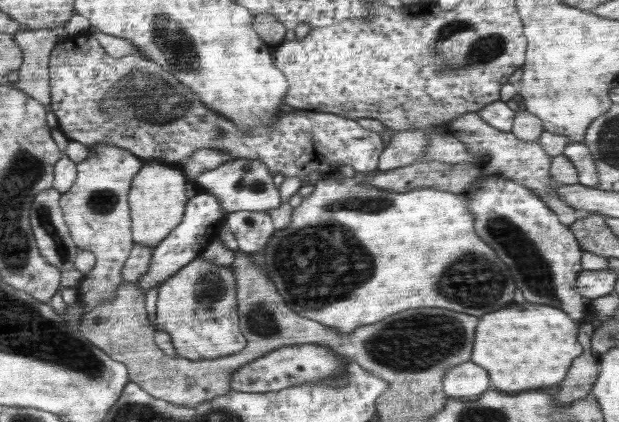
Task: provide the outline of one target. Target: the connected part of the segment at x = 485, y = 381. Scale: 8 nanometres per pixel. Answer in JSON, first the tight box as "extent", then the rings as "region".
{"extent":[443,362,489,399],"region":[[[463,362],[451,367],[443,375],[443,392],[447,397],[457,399],[481,398],[489,390],[489,374],[479,365]]]}

